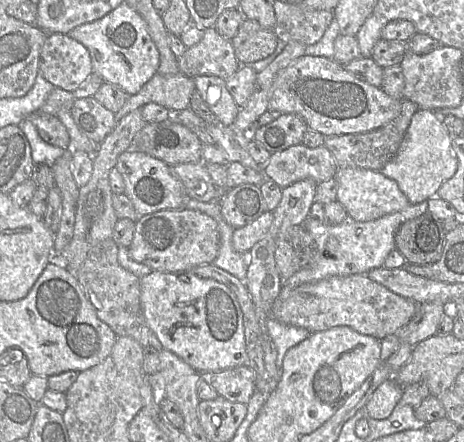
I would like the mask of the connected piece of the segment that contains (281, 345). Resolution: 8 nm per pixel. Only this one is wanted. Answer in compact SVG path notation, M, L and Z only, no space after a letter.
M269 316L266 320L266 331L277 350L277 367L281 368L286 352L305 340L311 333L302 327L287 325Z

